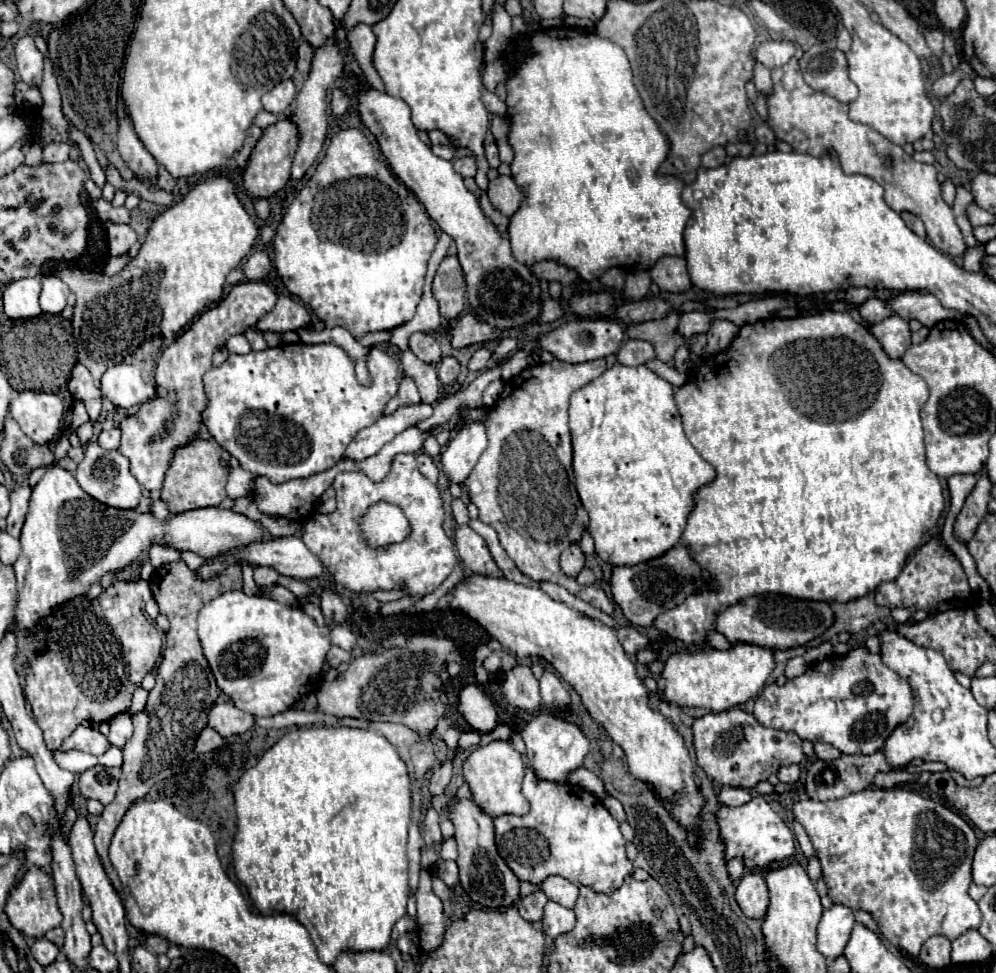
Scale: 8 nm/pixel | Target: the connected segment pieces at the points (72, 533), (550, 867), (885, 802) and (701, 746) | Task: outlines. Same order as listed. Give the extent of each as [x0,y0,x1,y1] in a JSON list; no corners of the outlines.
[[12,466,266,636],[494,770,634,894],[794,788,980,956],[692,708,804,788]]

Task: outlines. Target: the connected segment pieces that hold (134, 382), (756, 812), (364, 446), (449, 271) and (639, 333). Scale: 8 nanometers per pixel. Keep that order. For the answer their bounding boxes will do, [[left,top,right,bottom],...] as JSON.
[[100,364,148,410],[716,796,796,868],[346,404,432,460],[432,254,466,320],[626,314,706,366]]

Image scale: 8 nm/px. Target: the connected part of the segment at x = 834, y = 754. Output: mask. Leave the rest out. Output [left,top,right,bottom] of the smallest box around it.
[814,742,842,762]

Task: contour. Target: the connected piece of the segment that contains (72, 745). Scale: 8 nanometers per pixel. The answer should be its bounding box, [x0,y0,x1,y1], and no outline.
[62,726,110,754]

